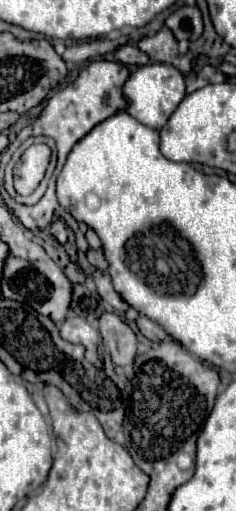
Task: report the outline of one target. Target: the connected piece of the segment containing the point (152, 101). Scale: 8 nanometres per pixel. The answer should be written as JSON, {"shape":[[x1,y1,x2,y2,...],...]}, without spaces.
{"shape":[[149,63,129,75,129,79,123,83,123,95,127,99,125,111,143,125,159,131,185,97,185,79,173,65]]}

